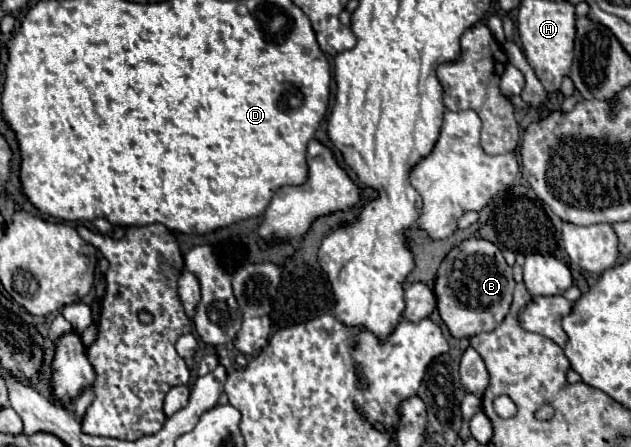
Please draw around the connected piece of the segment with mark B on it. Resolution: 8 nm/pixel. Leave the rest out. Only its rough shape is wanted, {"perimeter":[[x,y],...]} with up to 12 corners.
{"perimeter":[[489,240],[439,266],[437,310],[451,336],[503,322],[513,272]]}

